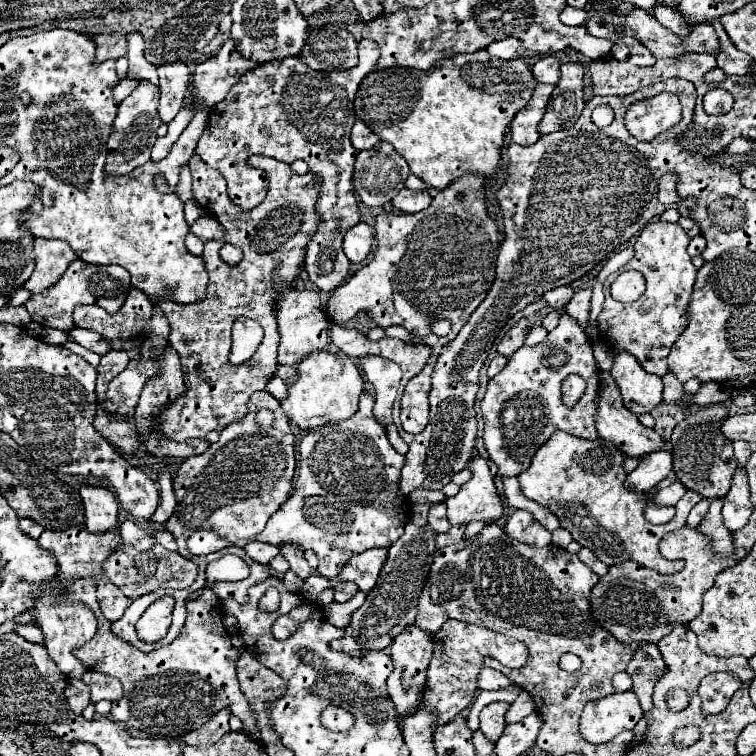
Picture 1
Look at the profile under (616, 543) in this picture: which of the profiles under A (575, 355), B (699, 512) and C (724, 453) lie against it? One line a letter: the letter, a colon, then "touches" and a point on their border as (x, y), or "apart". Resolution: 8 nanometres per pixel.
A: touches (548, 439)
B: touches (690, 511)
C: touches (696, 492)

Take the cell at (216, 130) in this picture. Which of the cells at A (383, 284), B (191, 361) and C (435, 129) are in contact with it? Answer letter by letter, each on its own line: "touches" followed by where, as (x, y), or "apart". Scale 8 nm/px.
A: touches (339, 285)
B: touches (250, 165)
C: touches (356, 93)

